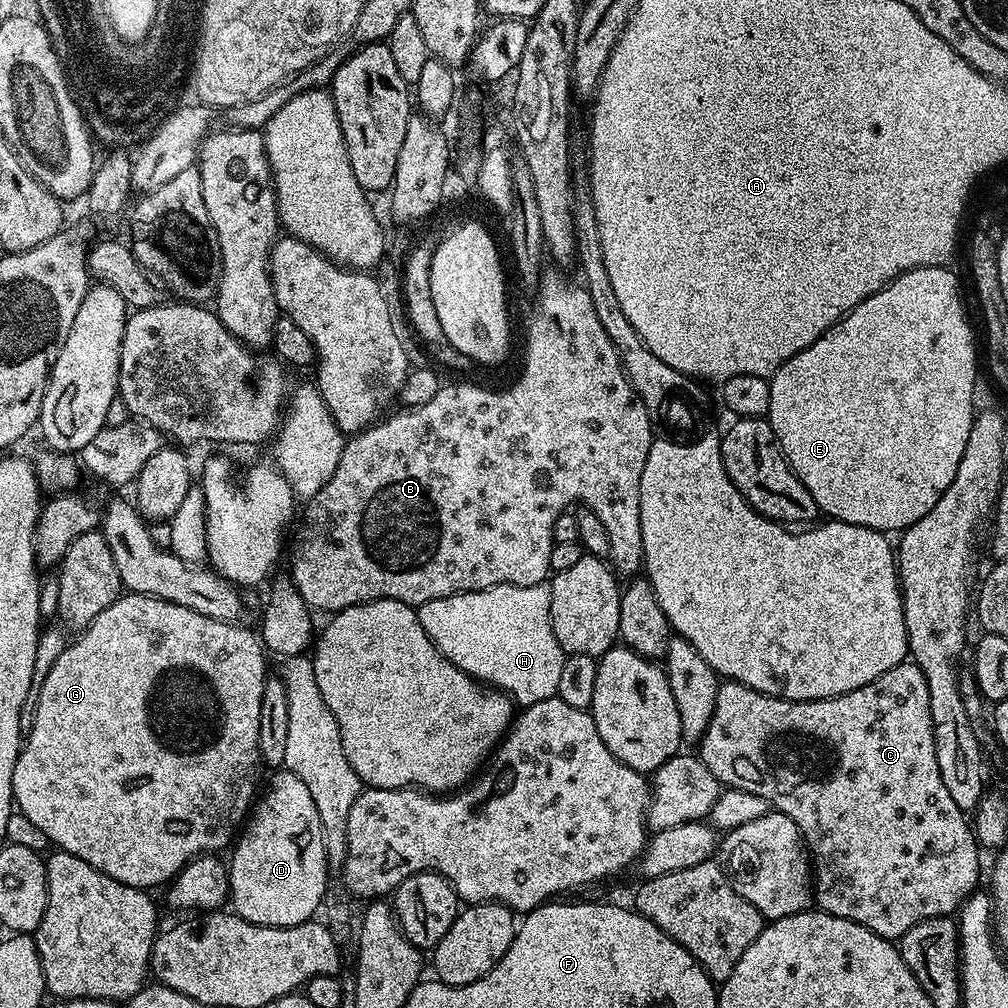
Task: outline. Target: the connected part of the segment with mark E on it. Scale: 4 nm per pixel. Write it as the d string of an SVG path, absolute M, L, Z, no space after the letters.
M941 266L939 268L915 268L909 272L904 272L901 276L892 280L881 292L875 292L870 298L866 298L859 306L852 309L843 320L838 321L832 329L826 334L822 334L810 345L806 350L802 350L798 354L794 354L794 358L790 358L782 365L778 371L773 372L770 377L770 410L766 417L768 425L774 430L777 442L780 443L780 452L788 459L788 465L792 468L792 473L802 482L802 486L806 486L806 490L814 498L817 509L821 513L825 512L825 517L841 520L847 524L854 526L862 526L863 528L872 528L875 532L883 532L885 534L899 533L901 530L908 528L914 522L918 522L926 514L930 514L930 510L934 510L934 506L938 502L938 498L942 498L942 494L950 486L950 482L954 482L954 474L958 474L958 462L962 462L962 454L966 450L966 442L970 438L970 426L974 415L974 407L972 408L972 395L976 392L976 340L972 337L972 328L968 325L968 316L964 313L964 300L960 297L960 280L951 272L951 267Z

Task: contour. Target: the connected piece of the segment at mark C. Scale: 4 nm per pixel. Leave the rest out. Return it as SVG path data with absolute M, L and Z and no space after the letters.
M905 662L894 666L886 674L882 674L874 682L870 682L866 686L862 686L858 690L848 692L845 696L835 696L829 700L784 700L781 696L764 696L761 692L755 692L752 688L747 688L745 684L735 682L721 683L718 690L718 698L714 708L714 718L710 720L710 726L704 732L704 736L698 741L698 755L702 763L708 767L710 774L714 774L714 778L718 778L721 785L728 788L741 788L750 794L758 794L758 798L762 798L765 805L771 806L775 811L788 815L794 823L800 828L800 833L803 836L803 841L810 853L811 871L814 873L814 904L819 911L828 912L831 916L837 916L842 920L852 920L855 924L860 924L866 927L869 931L881 937L883 940L893 942L899 941L901 936L906 934L906 930L910 930L914 926L918 926L923 920L933 920L939 916L952 916L965 900L977 891L980 880L980 855L981 849L976 843L976 837L973 829L970 827L969 817L958 806L954 806L954 798L950 798L950 793L946 791L946 785L942 783L942 770L938 770L938 754L934 746L934 722L930 716L930 690L926 686L926 678L922 674L922 670L916 664Z

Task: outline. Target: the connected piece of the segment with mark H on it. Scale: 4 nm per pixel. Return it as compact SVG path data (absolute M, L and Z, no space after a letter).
M544 582L534 586L499 584L477 592L459 592L450 598L434 598L419 605L418 611L422 630L426 630L437 650L458 670L497 692L503 692L517 705L527 706L556 695L558 678L566 659L562 646L558 646L558 638L554 638L550 618L551 593L551 587Z

